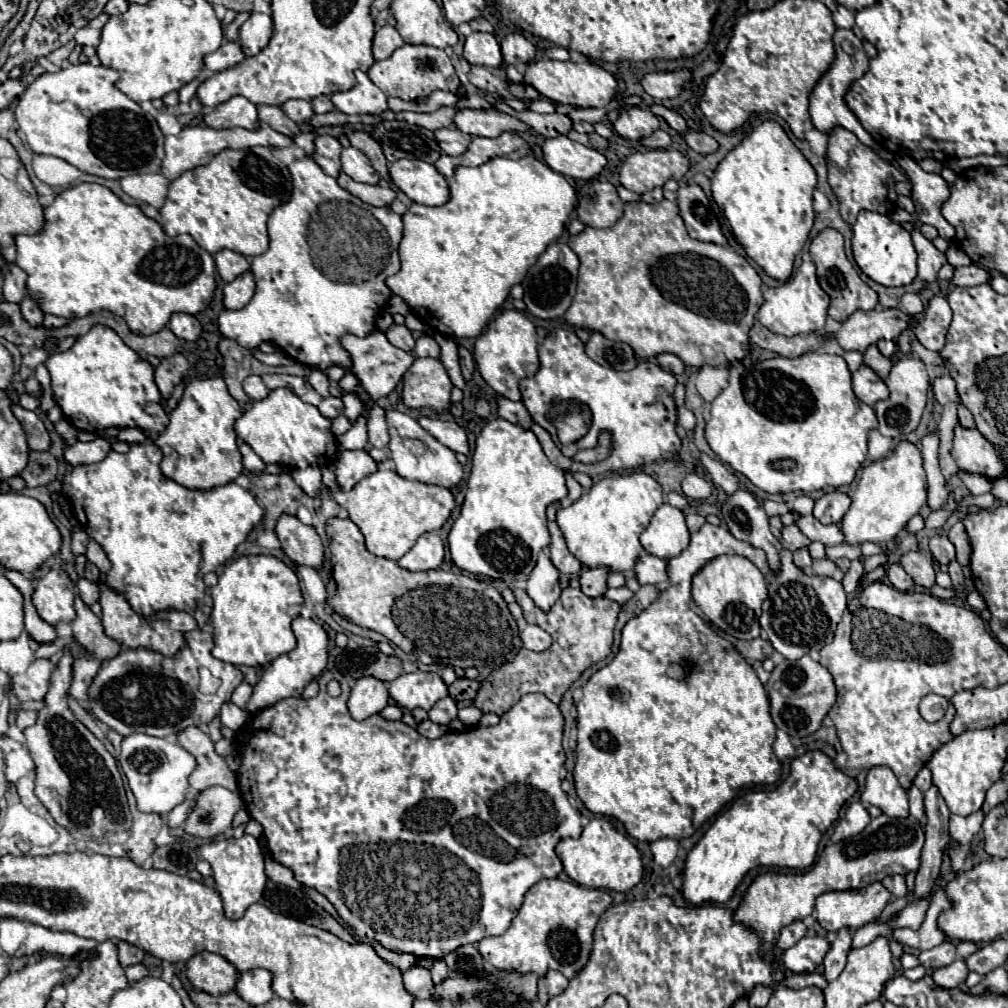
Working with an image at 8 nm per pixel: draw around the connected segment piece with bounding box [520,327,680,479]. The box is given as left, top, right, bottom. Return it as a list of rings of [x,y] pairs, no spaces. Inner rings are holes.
[[[559,327],[544,339],[538,347],[540,355],[540,369],[532,379],[520,381],[522,403],[532,415],[532,419],[544,427],[556,447],[566,457],[574,457],[576,451],[596,447],[598,435],[602,429],[608,429],[614,439],[614,447],[610,457],[604,463],[596,465],[574,465],[572,471],[582,471],[596,479],[600,473],[606,471],[622,471],[622,469],[636,469],[640,465],[652,463],[656,459],[670,459],[680,451],[680,437],[676,437],[676,405],[674,405],[674,387],[676,377],[672,373],[662,371],[658,365],[642,361],[632,371],[614,371],[604,369],[596,361],[592,361],[584,353],[582,341],[574,335],[574,331]],[[554,399],[574,399],[574,401],[588,401],[592,411],[592,425],[584,439],[574,445],[562,445],[556,437],[556,427],[546,419],[546,413]]]

